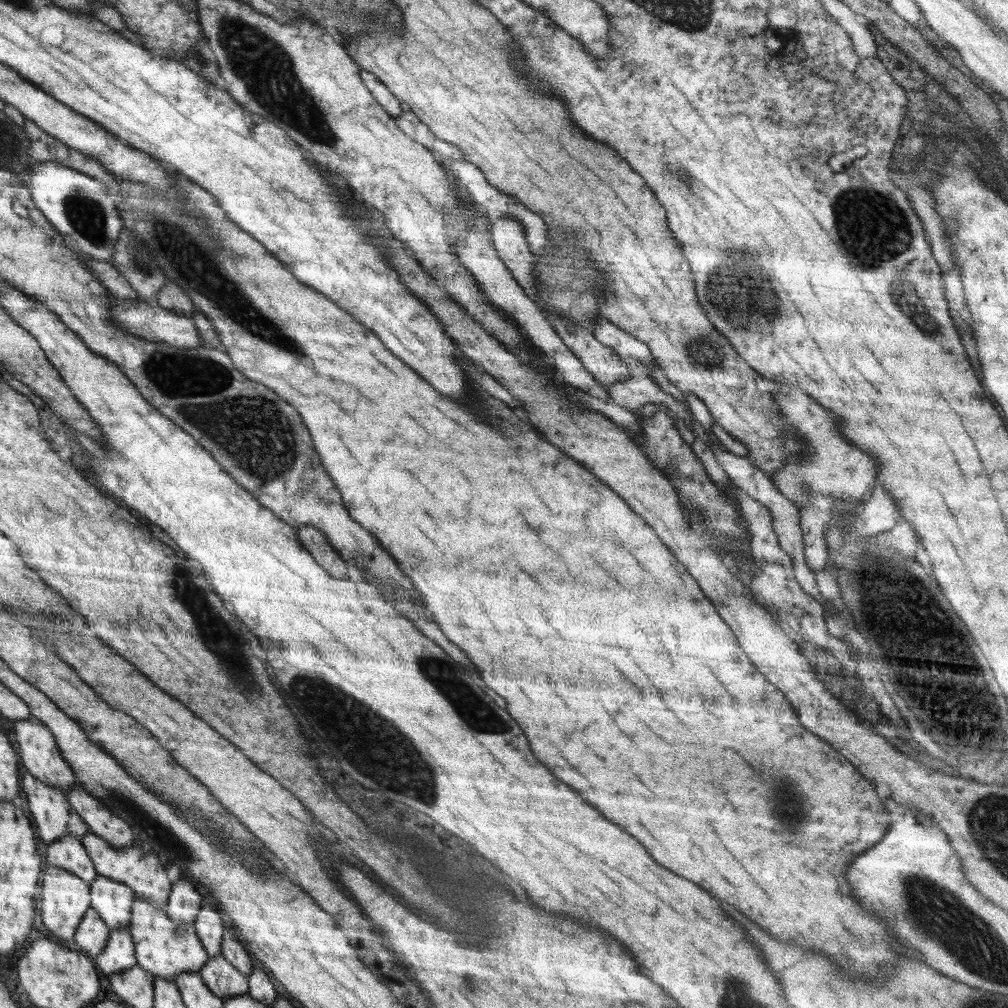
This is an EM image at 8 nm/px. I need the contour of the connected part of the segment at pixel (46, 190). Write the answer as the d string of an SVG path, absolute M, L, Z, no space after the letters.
M46 161L30 165L25 179L28 188L31 188L36 208L39 208L60 232L69 236L74 246L96 260L111 262L116 241L124 226L115 196L107 191L103 181L62 164Z

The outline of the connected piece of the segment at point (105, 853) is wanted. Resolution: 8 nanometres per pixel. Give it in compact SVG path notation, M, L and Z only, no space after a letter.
M90 831L88 834L84 834L81 841L90 860L94 863L98 875L128 885L134 890L135 900L142 900L142 902L146 902L150 906L161 909L167 906L171 896L172 884L166 878L166 870L164 870L164 866L162 866L162 862L156 853L145 851L143 848L136 846L136 844L116 848L102 837L96 836L96 834L92 834Z

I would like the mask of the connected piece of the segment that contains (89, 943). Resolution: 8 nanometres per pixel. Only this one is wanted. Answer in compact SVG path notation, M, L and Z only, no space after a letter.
M92 907L87 911L88 916L83 916L84 924L79 924L80 932L75 932L74 938L78 948L98 957L107 945L111 930Z

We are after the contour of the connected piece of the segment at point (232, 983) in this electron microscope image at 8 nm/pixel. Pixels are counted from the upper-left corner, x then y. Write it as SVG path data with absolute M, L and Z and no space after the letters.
M222 953L210 957L199 973L207 987L224 1001L249 990L248 978L232 966Z

